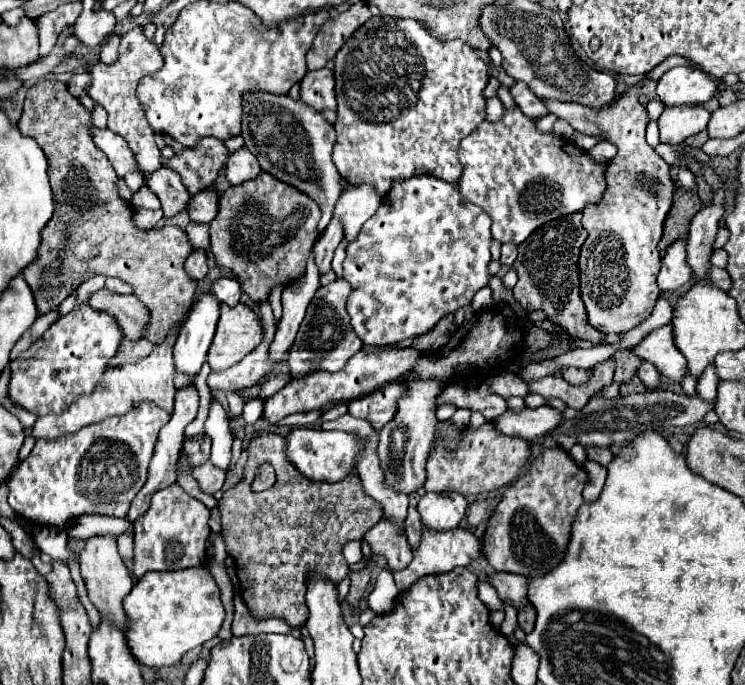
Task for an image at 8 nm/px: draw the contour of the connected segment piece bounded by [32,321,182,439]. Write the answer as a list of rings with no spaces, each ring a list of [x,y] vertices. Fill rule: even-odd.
[[[176,323],[168,337],[160,343],[154,345],[152,353],[146,359],[140,359],[136,363],[124,363],[120,367],[108,367],[102,383],[96,385],[96,389],[90,395],[82,395],[80,399],[76,399],[62,415],[42,415],[38,417],[38,421],[32,427],[32,435],[38,437],[46,437],[46,439],[56,439],[58,435],[66,435],[66,433],[74,433],[78,429],[82,429],[84,425],[96,423],[98,419],[106,419],[110,415],[124,415],[130,407],[134,407],[134,403],[144,403],[144,401],[152,401],[158,403],[162,409],[166,409],[168,413],[174,407],[174,365],[172,365],[172,347],[176,343],[178,331],[180,331],[180,323]]]

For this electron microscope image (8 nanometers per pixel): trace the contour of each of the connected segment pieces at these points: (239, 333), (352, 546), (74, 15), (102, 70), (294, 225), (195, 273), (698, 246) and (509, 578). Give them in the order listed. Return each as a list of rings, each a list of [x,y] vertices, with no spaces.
[[[238,303],[236,307],[220,305],[220,319],[214,341],[208,349],[206,363],[212,371],[222,371],[236,365],[262,341],[262,325],[258,315]]]
[[[352,541],[344,547],[344,557],[348,561],[348,565],[358,563],[362,559],[362,551],[360,551],[360,541]]]
[[[82,1],[64,3],[64,5],[58,5],[56,9],[44,13],[44,15],[40,15],[34,21],[36,27],[38,27],[38,37],[40,37],[40,51],[38,51],[40,59],[46,57],[54,49],[54,45],[58,41],[58,35],[66,27],[74,25],[74,21],[78,19],[80,13],[82,13]]]
[[[134,27],[126,35],[122,35],[120,47],[118,47],[118,59],[114,65],[102,65],[96,63],[90,67],[90,87],[88,95],[94,103],[102,105],[108,113],[108,129],[116,135],[124,137],[128,147],[134,153],[136,167],[142,175],[150,175],[160,167],[160,149],[154,143],[154,131],[146,123],[146,115],[138,103],[136,97],[136,85],[142,75],[148,75],[150,71],[158,71],[162,67],[162,55],[156,49],[156,45],[144,37],[142,27]]]
[[[268,173],[258,179],[230,187],[220,201],[220,211],[210,223],[210,249],[220,267],[232,271],[242,291],[254,301],[268,297],[270,289],[280,283],[292,283],[306,267],[306,255],[316,241],[320,209],[306,193],[278,181]]]
[[[202,249],[192,251],[192,255],[186,259],[186,273],[196,281],[206,277],[206,273],[208,273],[208,255],[206,255],[206,251],[202,251]]]
[[[718,203],[702,205],[702,209],[690,221],[688,233],[688,263],[692,267],[692,275],[698,283],[710,283],[706,279],[706,271],[710,267],[712,243],[718,231],[718,219],[724,215],[724,207]]]
[[[498,571],[492,577],[488,577],[492,587],[498,591],[498,597],[514,607],[524,607],[528,603],[526,595],[526,577]]]

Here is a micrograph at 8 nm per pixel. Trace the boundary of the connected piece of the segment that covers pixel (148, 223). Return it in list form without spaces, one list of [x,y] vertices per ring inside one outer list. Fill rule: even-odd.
[[[134,207],[134,225],[138,229],[154,229],[154,225],[162,219],[162,213],[154,213],[150,209]]]

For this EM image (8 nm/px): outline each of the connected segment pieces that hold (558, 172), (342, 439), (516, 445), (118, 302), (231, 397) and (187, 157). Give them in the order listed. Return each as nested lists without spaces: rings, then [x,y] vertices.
[[[506,109],[500,121],[482,123],[478,131],[460,141],[458,157],[462,165],[458,189],[492,219],[492,239],[500,243],[520,245],[544,223],[564,215],[582,213],[588,205],[598,205],[606,191],[606,163],[596,163],[588,151],[576,147],[570,139],[538,131],[536,121],[526,117],[520,109]]]
[[[296,427],[286,435],[286,457],[310,481],[336,483],[344,479],[354,469],[356,457],[362,451],[362,447],[364,447],[362,439],[350,433],[342,433],[342,431],[338,433],[338,431]]]
[[[448,421],[438,425],[436,437],[442,431],[446,431],[446,437],[438,441],[436,451],[428,459],[428,491],[438,491],[438,493],[458,491],[466,497],[482,493],[482,491],[496,491],[504,485],[510,485],[520,475],[520,471],[522,471],[522,467],[530,455],[528,441],[502,435],[500,431],[494,429],[492,423],[484,423],[480,429],[464,435],[458,451],[454,451],[454,453],[448,453],[446,445],[452,439],[460,437],[462,431],[456,431]]]
[[[102,289],[90,297],[90,307],[116,317],[128,339],[142,339],[148,323],[148,311],[138,299],[134,299],[134,295],[112,295]]]
[[[227,391],[226,398],[229,403],[228,418],[236,417],[241,414],[244,406],[244,399],[239,391]]]
[[[198,139],[198,143],[172,159],[164,159],[162,165],[176,171],[184,187],[192,193],[198,193],[210,187],[226,163],[226,153],[230,153],[224,141],[218,139]]]

